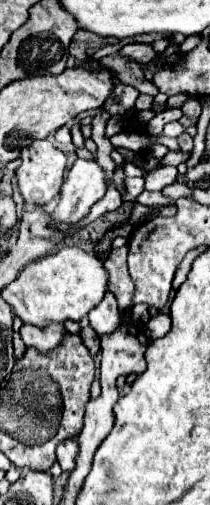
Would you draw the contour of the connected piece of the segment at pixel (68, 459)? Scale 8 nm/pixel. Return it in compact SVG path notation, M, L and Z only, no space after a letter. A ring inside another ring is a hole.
M67 438L57 446L57 462L65 472L71 472L75 468L75 454L79 454L75 438Z

